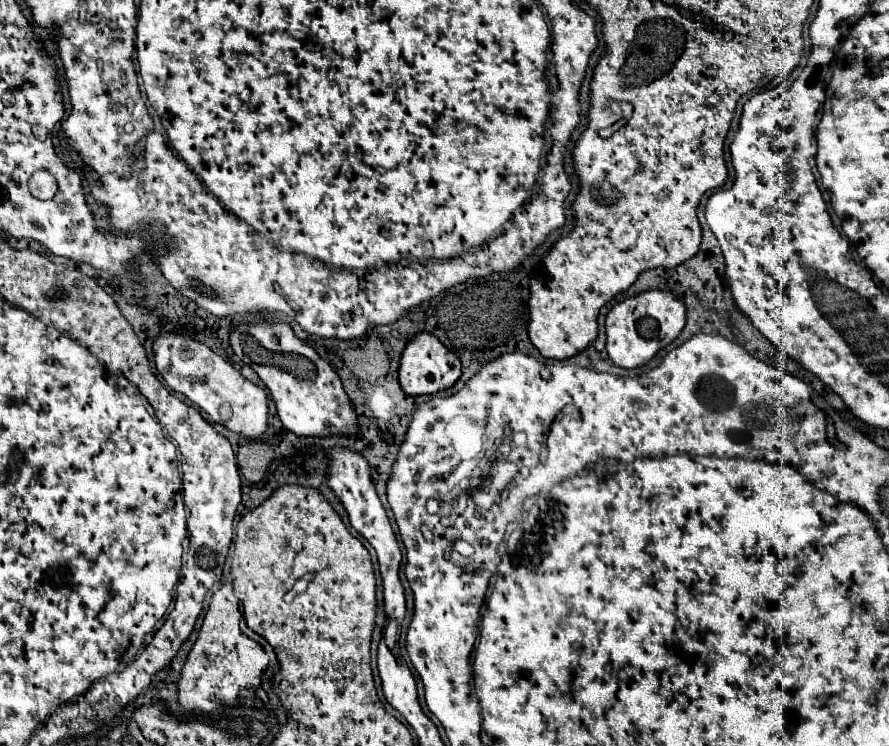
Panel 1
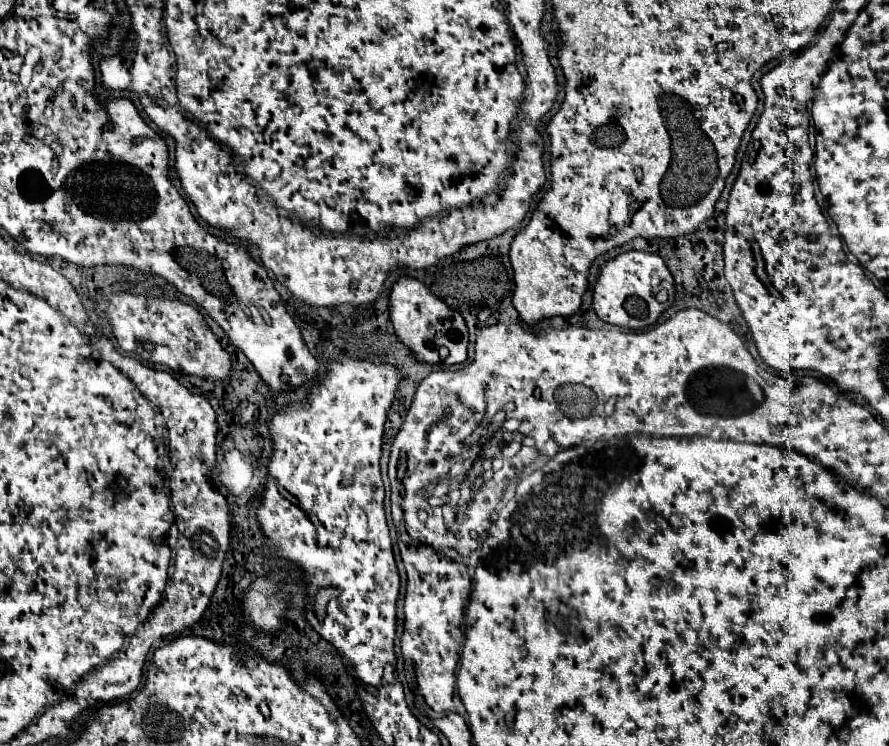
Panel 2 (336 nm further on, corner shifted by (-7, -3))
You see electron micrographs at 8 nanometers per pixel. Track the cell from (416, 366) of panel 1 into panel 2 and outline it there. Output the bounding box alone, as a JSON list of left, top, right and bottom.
[390,277,468,365]

